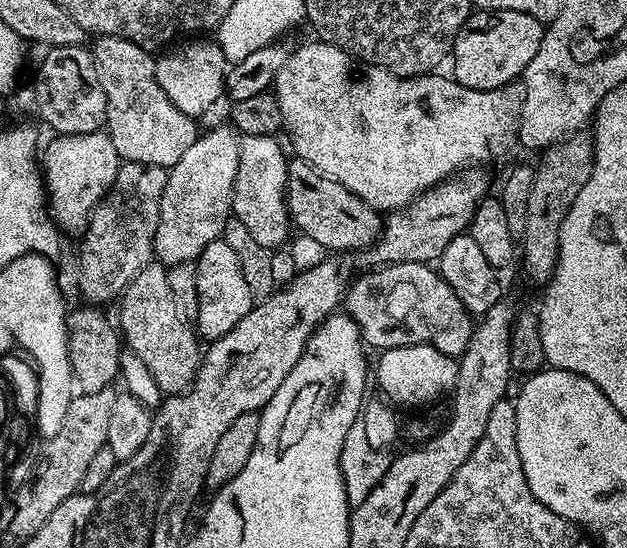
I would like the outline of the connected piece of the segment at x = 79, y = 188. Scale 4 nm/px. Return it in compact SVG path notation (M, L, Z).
M101 129L94 133L82 133L81 135L56 135L49 141L45 151L43 148L42 157L43 153L42 184L46 192L46 207L52 216L52 221L65 236L83 236L84 230L88 227L88 216L98 206L116 179L122 162L118 149L114 149L114 141L108 136L107 130Z

